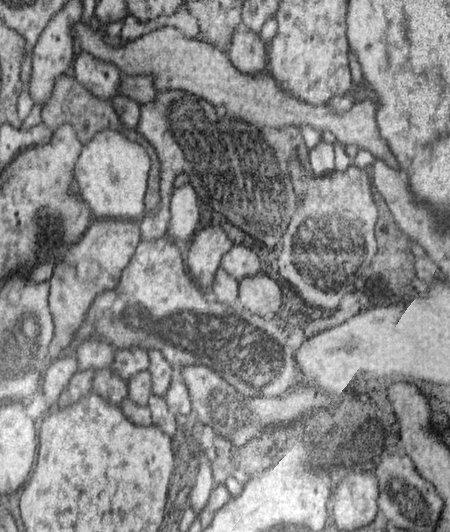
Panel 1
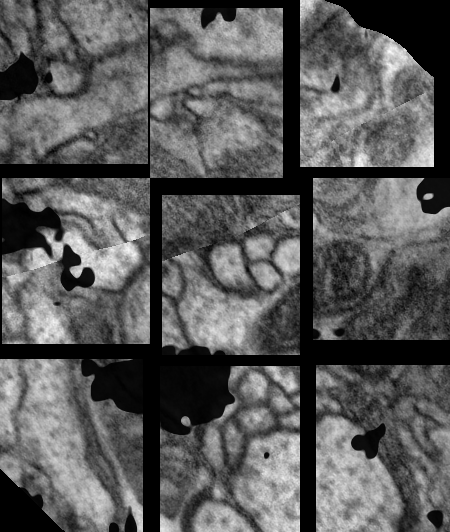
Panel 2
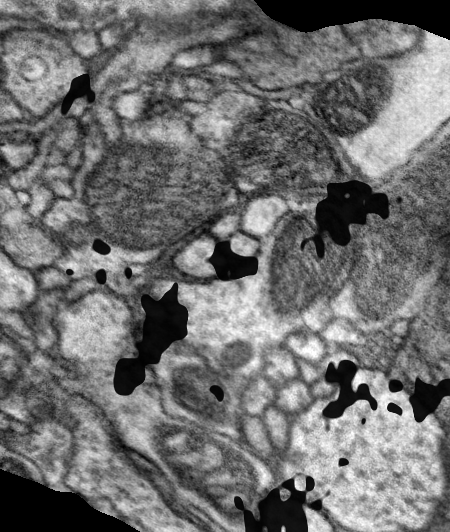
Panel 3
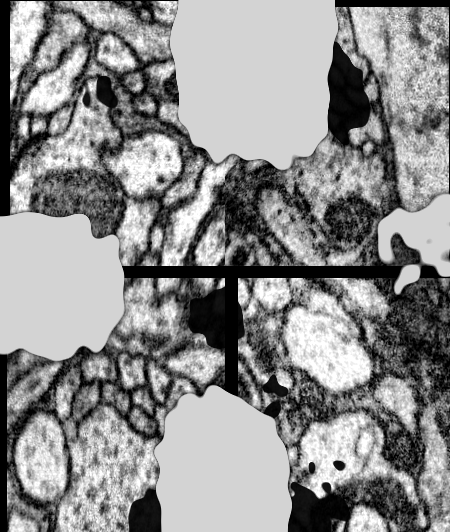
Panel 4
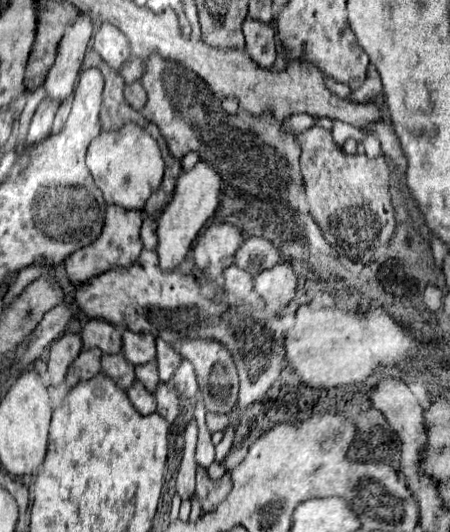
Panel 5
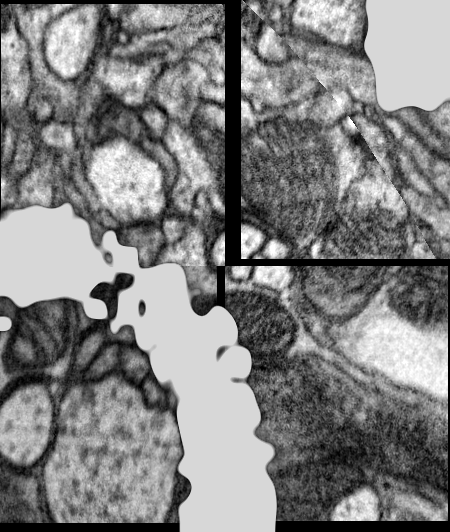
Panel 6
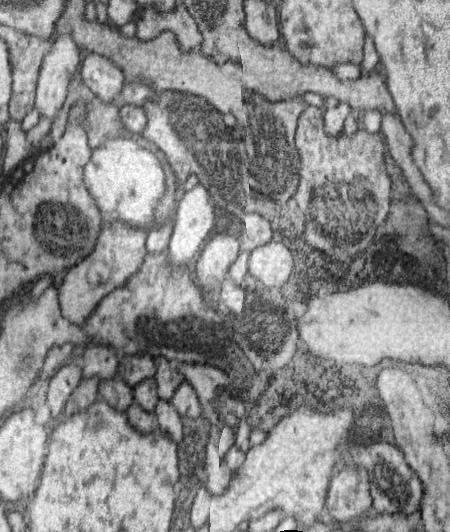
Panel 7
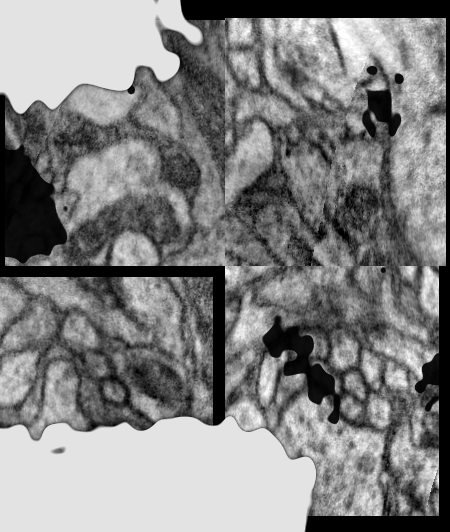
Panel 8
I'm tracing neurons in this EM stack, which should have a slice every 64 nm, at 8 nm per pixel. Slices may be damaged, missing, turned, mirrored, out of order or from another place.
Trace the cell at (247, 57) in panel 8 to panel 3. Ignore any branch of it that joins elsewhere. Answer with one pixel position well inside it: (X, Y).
(17, 155)

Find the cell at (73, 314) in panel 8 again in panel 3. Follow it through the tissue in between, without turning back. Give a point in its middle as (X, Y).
(12, 288)

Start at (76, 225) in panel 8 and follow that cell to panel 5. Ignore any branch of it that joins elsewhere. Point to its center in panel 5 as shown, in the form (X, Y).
(281, 468)

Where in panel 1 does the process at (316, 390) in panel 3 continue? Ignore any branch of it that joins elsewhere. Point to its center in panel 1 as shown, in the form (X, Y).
(139, 414)

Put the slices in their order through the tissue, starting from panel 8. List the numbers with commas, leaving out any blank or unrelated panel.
8, 4, 5, 7, 1, 2, 6, 3

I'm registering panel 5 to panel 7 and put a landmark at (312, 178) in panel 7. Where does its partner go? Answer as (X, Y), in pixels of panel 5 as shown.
(321, 203)

